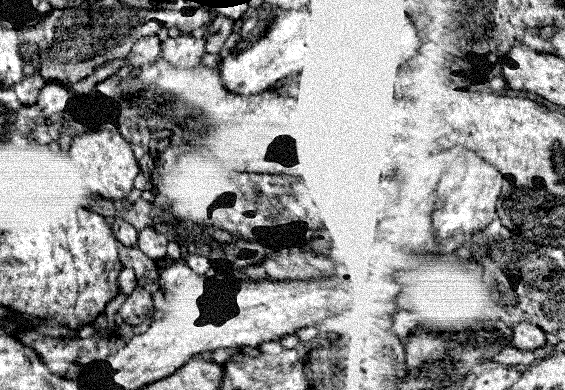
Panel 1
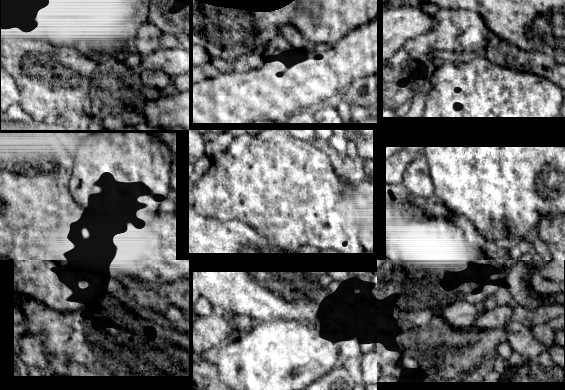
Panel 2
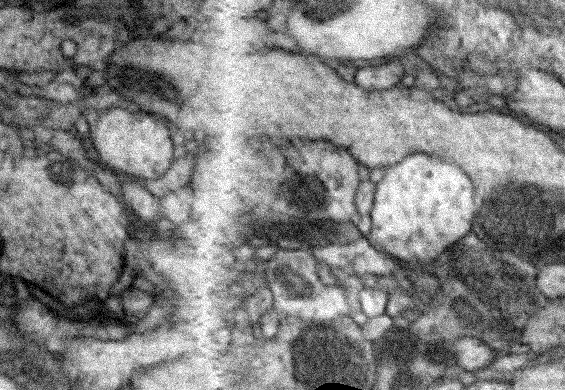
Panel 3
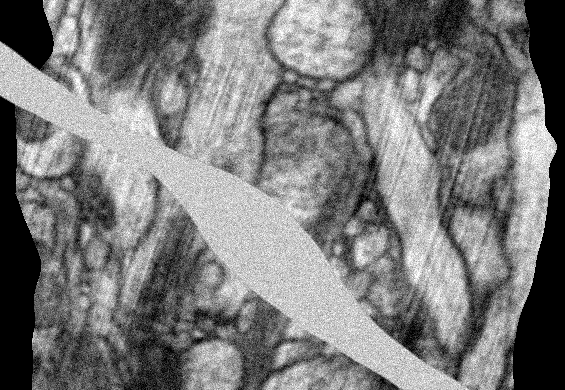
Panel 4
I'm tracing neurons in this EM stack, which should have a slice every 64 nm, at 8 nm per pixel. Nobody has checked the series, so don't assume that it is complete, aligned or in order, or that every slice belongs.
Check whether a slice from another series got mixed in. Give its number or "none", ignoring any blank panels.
none

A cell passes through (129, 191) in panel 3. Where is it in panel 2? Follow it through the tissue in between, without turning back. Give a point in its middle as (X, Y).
(416, 178)

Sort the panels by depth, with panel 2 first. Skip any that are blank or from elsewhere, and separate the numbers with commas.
2, 4, 1, 3

